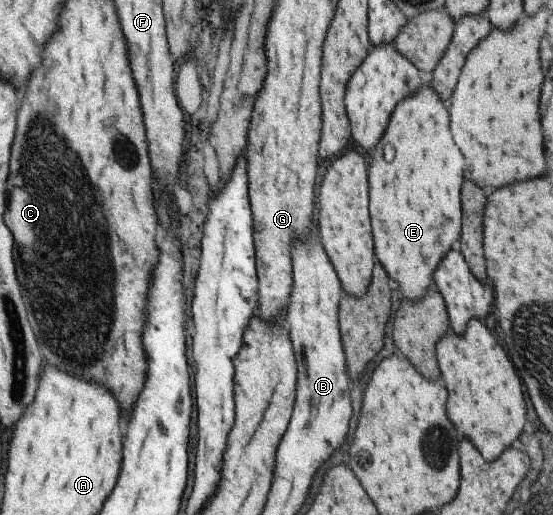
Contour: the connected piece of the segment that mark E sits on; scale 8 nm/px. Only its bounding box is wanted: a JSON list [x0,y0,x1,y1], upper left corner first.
[368,89,464,302]

